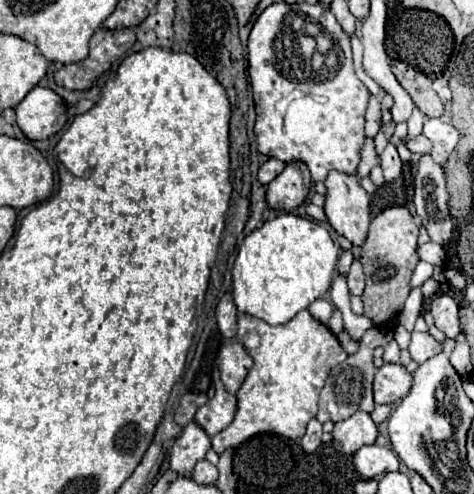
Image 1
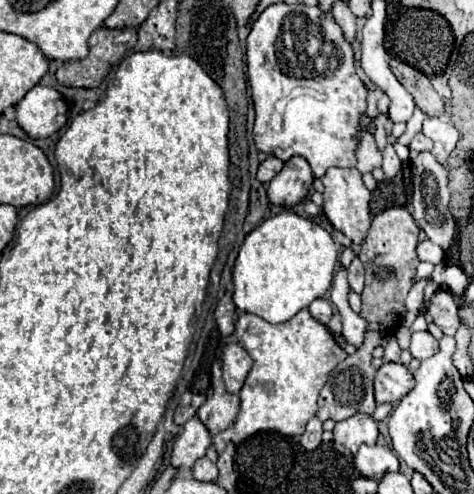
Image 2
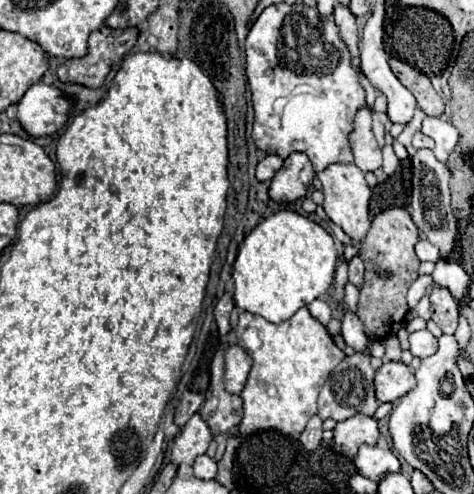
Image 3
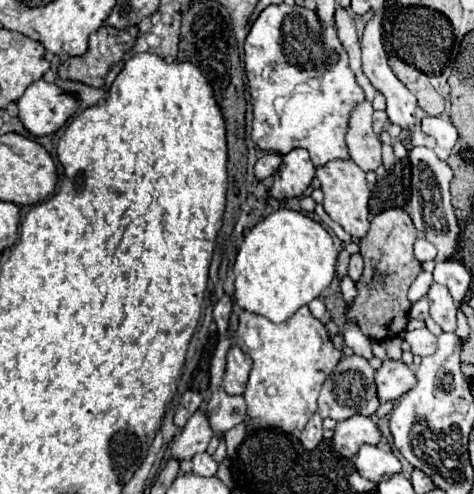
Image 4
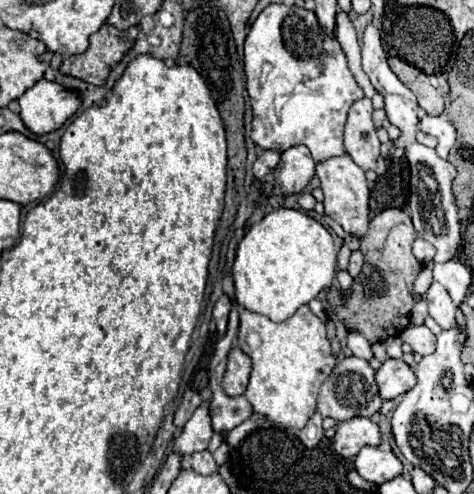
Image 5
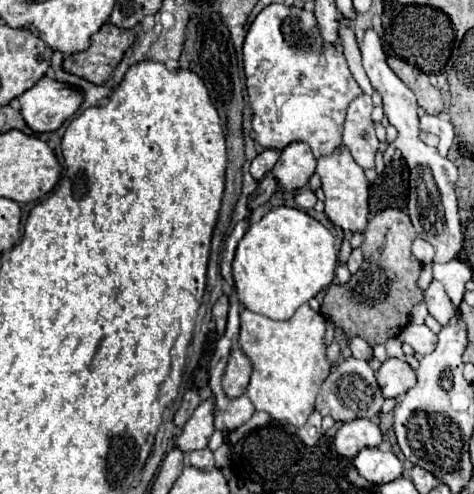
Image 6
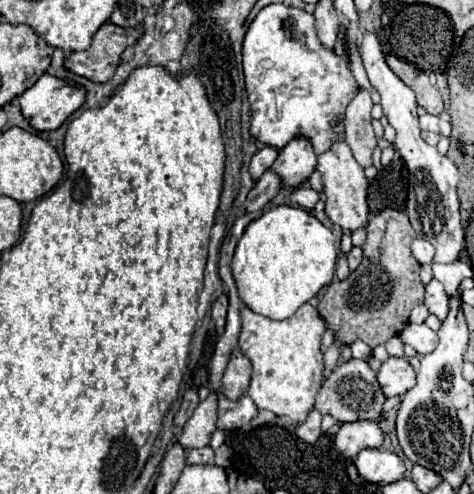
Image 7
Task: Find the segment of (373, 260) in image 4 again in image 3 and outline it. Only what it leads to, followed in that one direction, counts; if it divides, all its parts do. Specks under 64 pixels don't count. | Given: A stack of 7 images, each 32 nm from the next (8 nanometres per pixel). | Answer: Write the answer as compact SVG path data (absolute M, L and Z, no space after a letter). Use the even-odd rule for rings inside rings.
M388 208L380 212L366 234L366 238L360 242L360 258L364 260L366 272L364 282L360 288L358 308L356 316L364 324L364 332L370 336L390 336L396 334L402 328L406 314L408 314L408 302L406 292L410 284L418 278L418 266L420 260L414 254L414 244L418 240L418 228L412 222L410 214L404 208Z

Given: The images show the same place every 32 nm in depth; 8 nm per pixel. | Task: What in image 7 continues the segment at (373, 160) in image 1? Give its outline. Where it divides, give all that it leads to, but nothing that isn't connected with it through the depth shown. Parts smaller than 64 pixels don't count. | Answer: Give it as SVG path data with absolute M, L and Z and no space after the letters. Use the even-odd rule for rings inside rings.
M358 86L356 96L350 100L346 108L346 136L348 144L360 166L372 166L372 150L376 148L376 136L370 124L372 98L370 92Z

